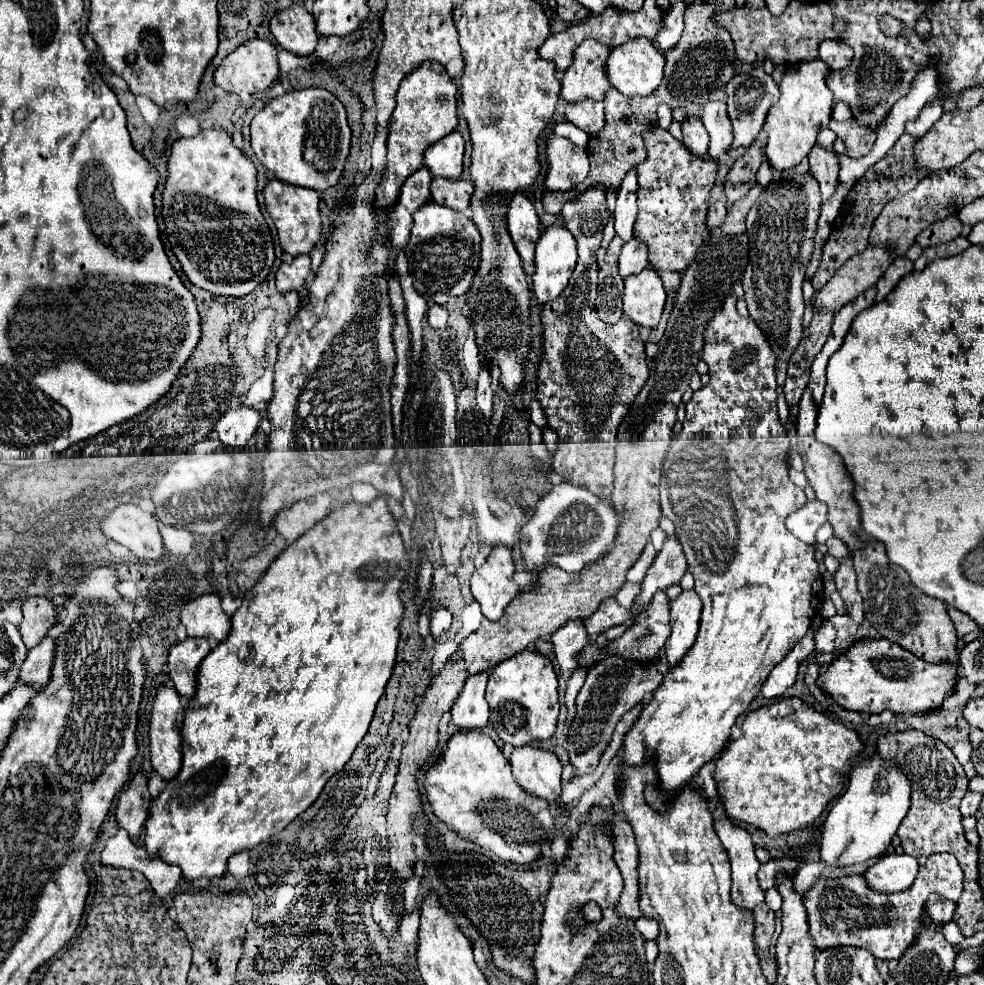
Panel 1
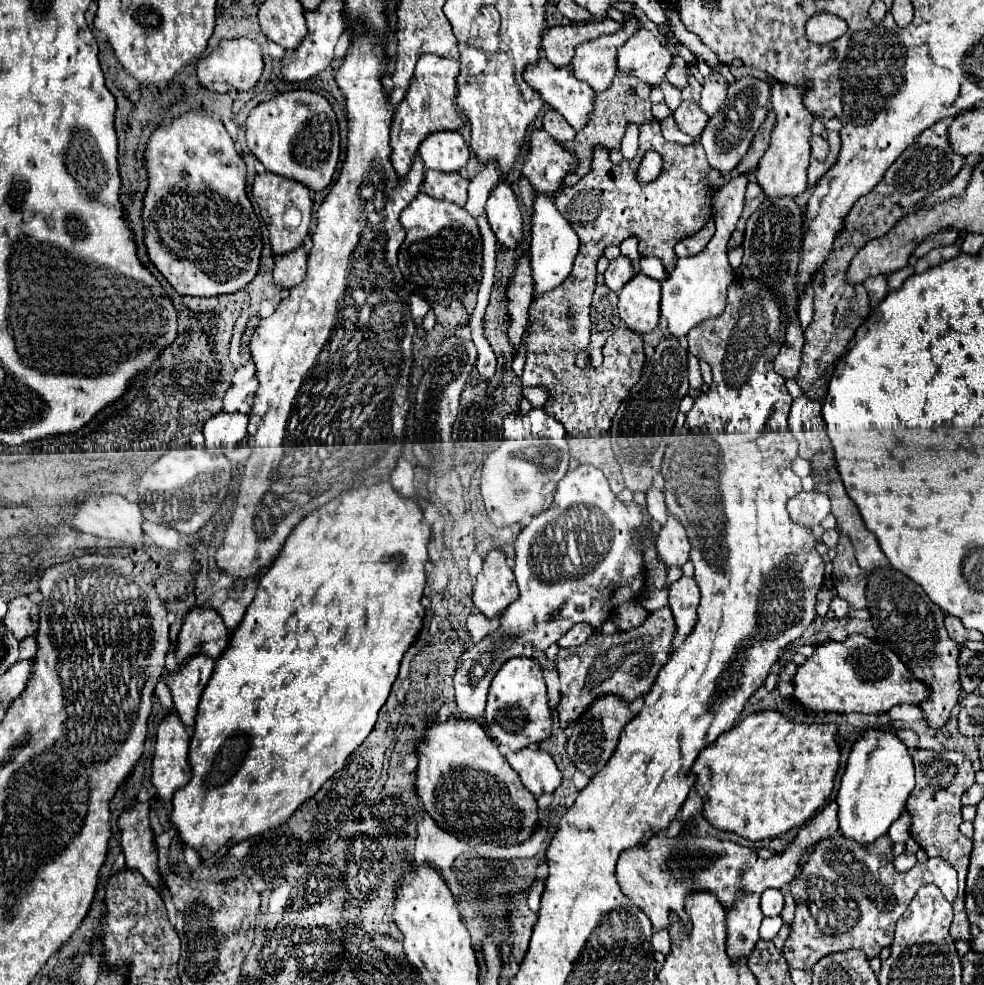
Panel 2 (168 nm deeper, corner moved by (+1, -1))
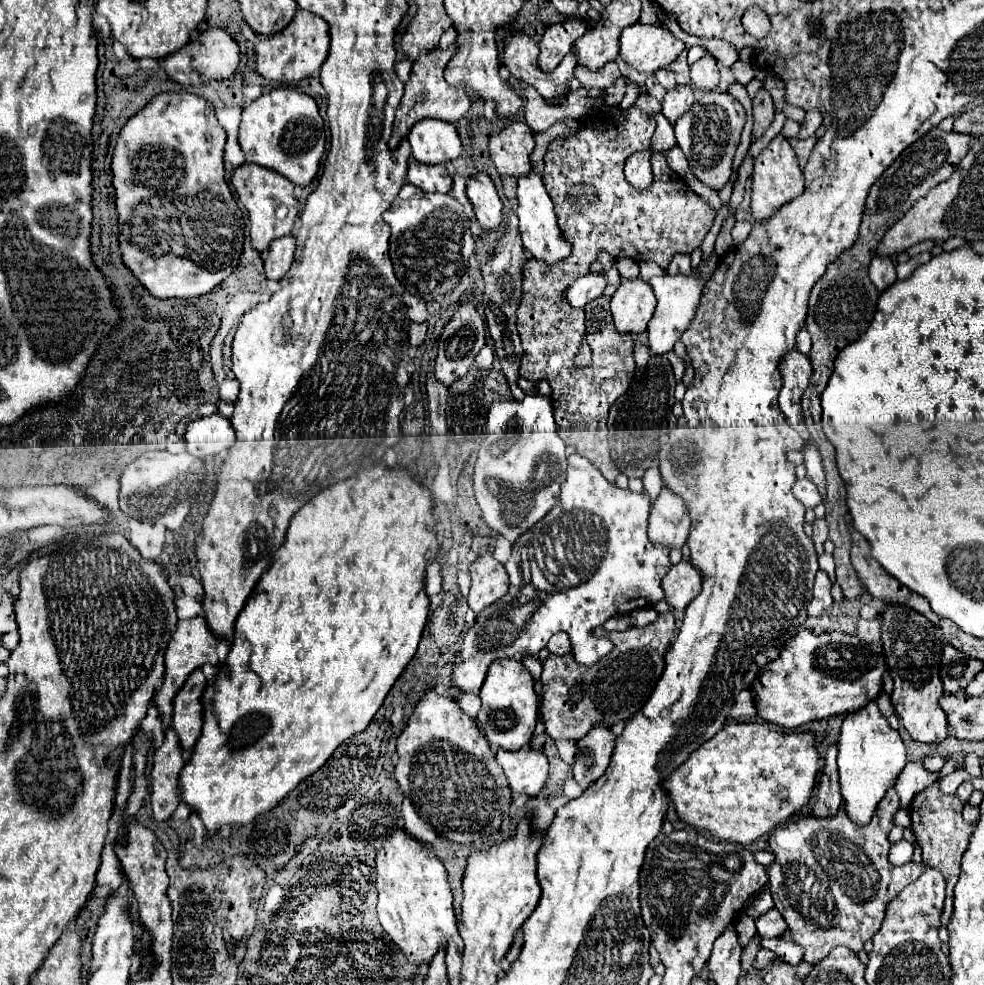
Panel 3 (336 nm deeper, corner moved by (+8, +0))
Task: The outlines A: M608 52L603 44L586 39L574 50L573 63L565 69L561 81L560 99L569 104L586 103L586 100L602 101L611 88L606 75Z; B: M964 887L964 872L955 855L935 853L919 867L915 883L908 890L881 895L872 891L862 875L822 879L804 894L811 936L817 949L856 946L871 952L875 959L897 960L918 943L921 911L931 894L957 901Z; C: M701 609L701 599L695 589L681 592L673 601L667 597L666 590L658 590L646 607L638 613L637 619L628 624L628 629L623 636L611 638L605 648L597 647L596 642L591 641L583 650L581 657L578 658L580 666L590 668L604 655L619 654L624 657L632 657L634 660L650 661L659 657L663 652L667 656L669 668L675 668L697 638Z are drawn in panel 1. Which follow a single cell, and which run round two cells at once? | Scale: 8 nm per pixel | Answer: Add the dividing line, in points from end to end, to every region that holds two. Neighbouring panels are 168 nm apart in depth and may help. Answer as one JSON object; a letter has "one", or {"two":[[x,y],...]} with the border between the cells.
{"A":"one","B":"one","C":{"two":[[670,601],[670,632],[661,647],[663,651]]}}

